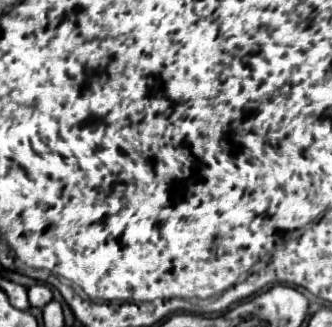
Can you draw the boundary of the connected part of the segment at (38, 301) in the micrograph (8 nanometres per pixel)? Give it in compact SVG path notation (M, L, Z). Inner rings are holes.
M34 284L34 286L28 288L28 302L30 302L30 306L42 308L50 300L52 300L52 292L50 292L50 288L46 284Z

